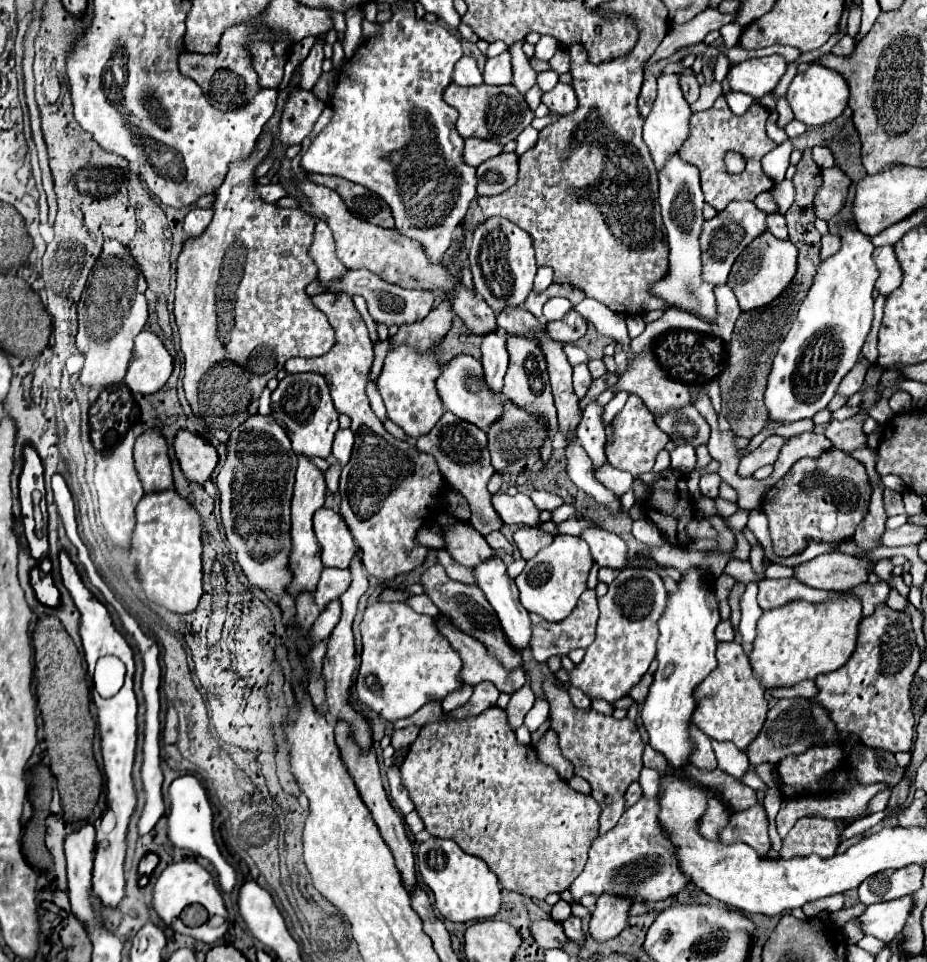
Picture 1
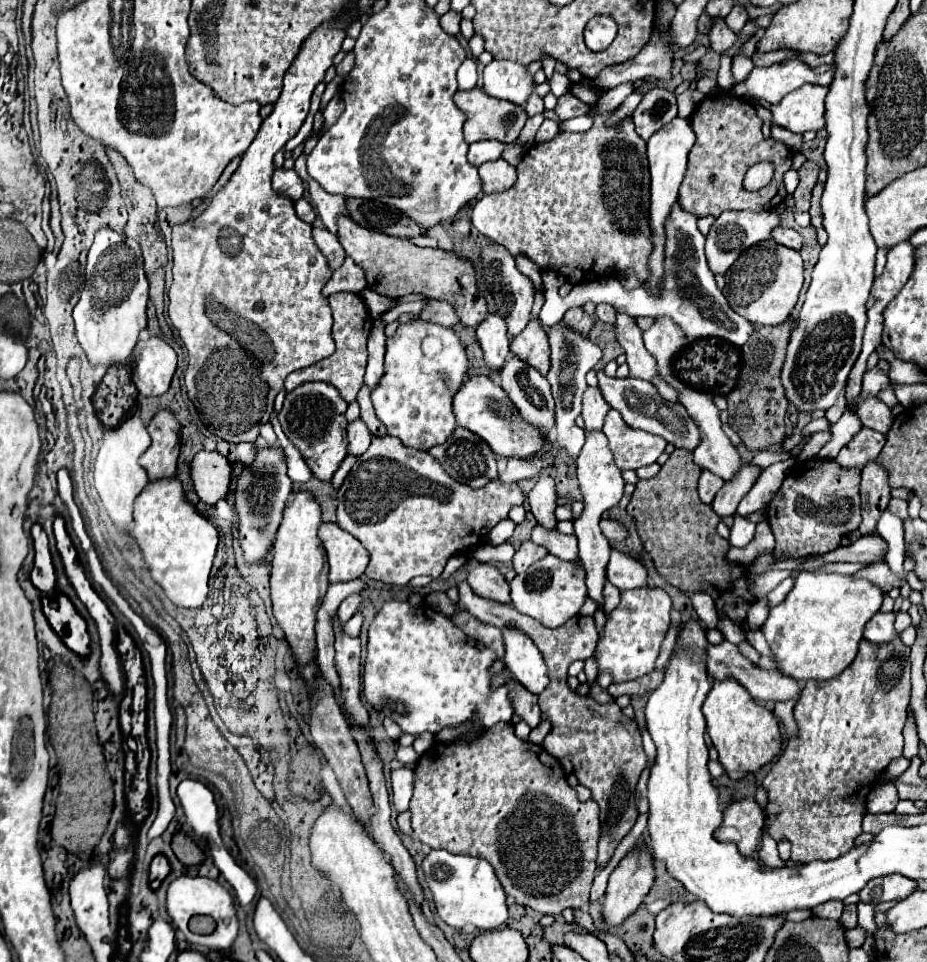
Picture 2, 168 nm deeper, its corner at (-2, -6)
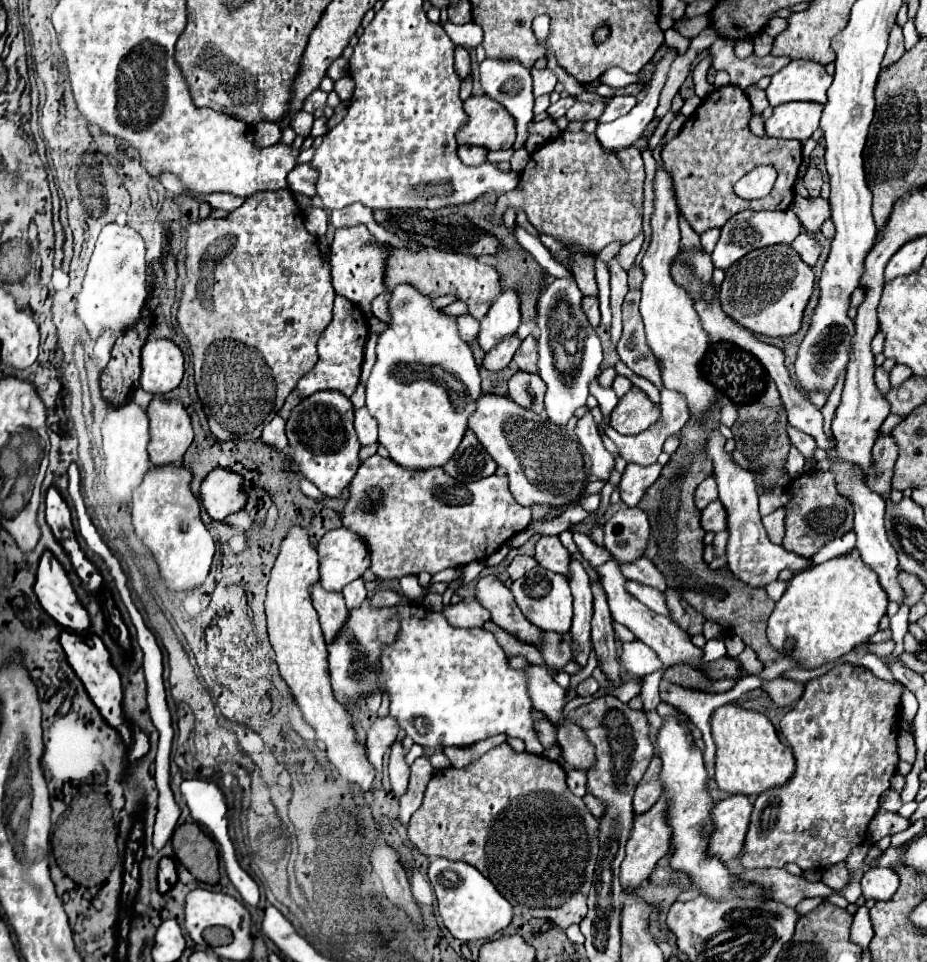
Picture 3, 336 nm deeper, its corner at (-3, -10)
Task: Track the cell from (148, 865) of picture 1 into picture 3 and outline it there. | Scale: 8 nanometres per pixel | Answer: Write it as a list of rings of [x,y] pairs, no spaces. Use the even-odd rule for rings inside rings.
[[[164,857],[160,861],[160,869],[158,869],[158,887],[160,887],[160,893],[170,891],[176,881],[178,881],[178,875],[176,875],[174,859],[172,857]]]

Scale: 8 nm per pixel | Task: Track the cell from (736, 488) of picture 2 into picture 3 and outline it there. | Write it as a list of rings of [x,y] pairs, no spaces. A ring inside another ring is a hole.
[[[712,501],[702,509],[700,525],[706,533],[724,531],[724,507],[720,507],[720,501]]]

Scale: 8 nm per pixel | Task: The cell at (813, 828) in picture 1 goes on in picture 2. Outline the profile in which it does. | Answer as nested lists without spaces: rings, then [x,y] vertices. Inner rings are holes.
[[[899,635],[893,641],[883,643],[883,645],[875,645],[867,639],[863,639],[859,643],[859,653],[857,653],[855,661],[839,677],[835,677],[831,681],[807,681],[805,683],[803,695],[799,697],[799,701],[795,705],[795,719],[797,719],[797,725],[799,725],[799,735],[789,739],[785,751],[781,753],[781,757],[773,765],[773,769],[763,779],[763,787],[769,793],[769,805],[765,809],[765,813],[767,813],[765,827],[769,827],[769,833],[775,841],[781,841],[781,839],[791,841],[791,861],[795,861],[795,863],[809,863],[809,861],[815,861],[815,859],[829,861],[829,859],[837,859],[839,855],[845,855],[849,849],[853,849],[853,841],[861,833],[861,819],[865,815],[865,799],[867,799],[867,793],[873,788],[873,781],[875,781],[877,773],[883,771],[889,765],[891,759],[903,755],[903,743],[905,743],[903,741],[903,725],[905,725],[905,717],[907,717],[907,709],[909,709],[909,701],[911,701],[911,663],[909,663],[909,655],[911,655],[911,647],[907,647],[901,641]]]

